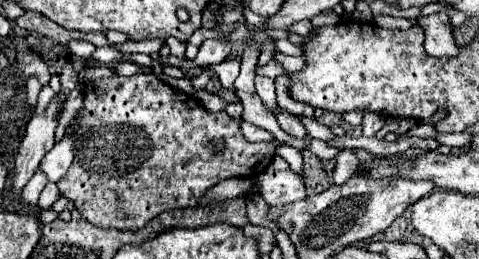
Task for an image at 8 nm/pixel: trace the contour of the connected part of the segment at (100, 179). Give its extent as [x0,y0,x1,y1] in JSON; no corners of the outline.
[56,73,280,229]

